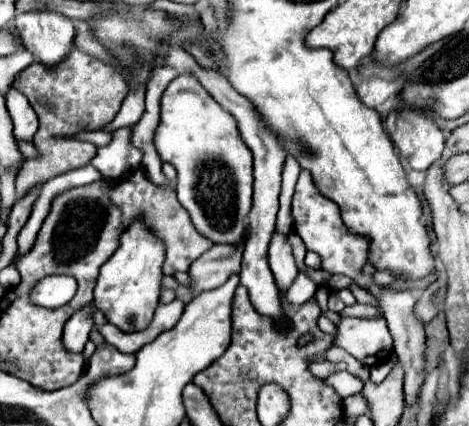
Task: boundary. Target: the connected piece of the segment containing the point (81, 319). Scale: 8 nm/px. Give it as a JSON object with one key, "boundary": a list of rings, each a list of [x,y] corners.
{"boundary":[[[90,305],[76,311],[64,327],[64,337],[62,337],[64,349],[70,351],[70,353],[82,353],[92,325],[94,325],[94,321],[92,321],[92,315],[90,315]]]}

